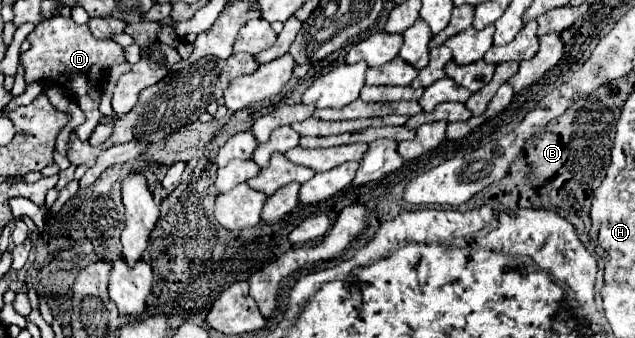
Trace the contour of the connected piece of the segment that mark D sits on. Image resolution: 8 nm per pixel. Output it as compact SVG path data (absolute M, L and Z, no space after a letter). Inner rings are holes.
M54 16L50 20L44 20L42 24L36 26L36 30L28 36L32 48L20 56L20 62L26 68L26 82L34 80L46 80L46 82L60 82L64 90L68 92L70 98L80 106L80 110L86 114L86 122L76 128L76 134L80 140L86 140L96 124L100 122L102 114L98 112L100 104L100 90L98 82L102 74L114 66L114 64L124 64L124 50L112 40L98 40L90 34L90 30L84 26L78 26L72 18L64 16Z

